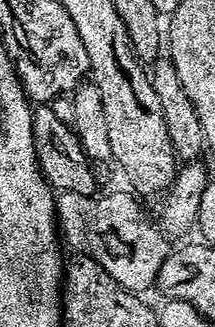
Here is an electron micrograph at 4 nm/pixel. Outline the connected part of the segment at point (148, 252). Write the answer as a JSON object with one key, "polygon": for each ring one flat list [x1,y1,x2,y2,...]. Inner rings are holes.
{"polygon":[[72,191,62,192,55,200,55,214,58,230,61,232,66,246,68,243,69,246,75,247,71,249,97,261,97,265,101,265,105,269,105,273,109,273,109,277,117,280,125,290,139,293,142,292,142,287,147,287,150,283,152,286,156,282,159,266,167,260,169,246,167,247,166,241,168,242,168,240,165,238,164,232,152,220,151,224,143,216,143,211,139,208,140,200,134,194,124,191,115,191,112,195,101,196,102,194,100,194,98,197]]}

